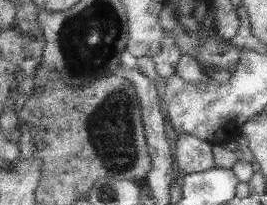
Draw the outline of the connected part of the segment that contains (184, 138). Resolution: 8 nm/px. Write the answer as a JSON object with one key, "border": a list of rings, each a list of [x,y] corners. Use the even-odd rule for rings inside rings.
{"border":[[[183,133],[179,135],[177,148],[174,150],[178,169],[187,174],[202,173],[217,168],[214,147],[200,137]]]}

